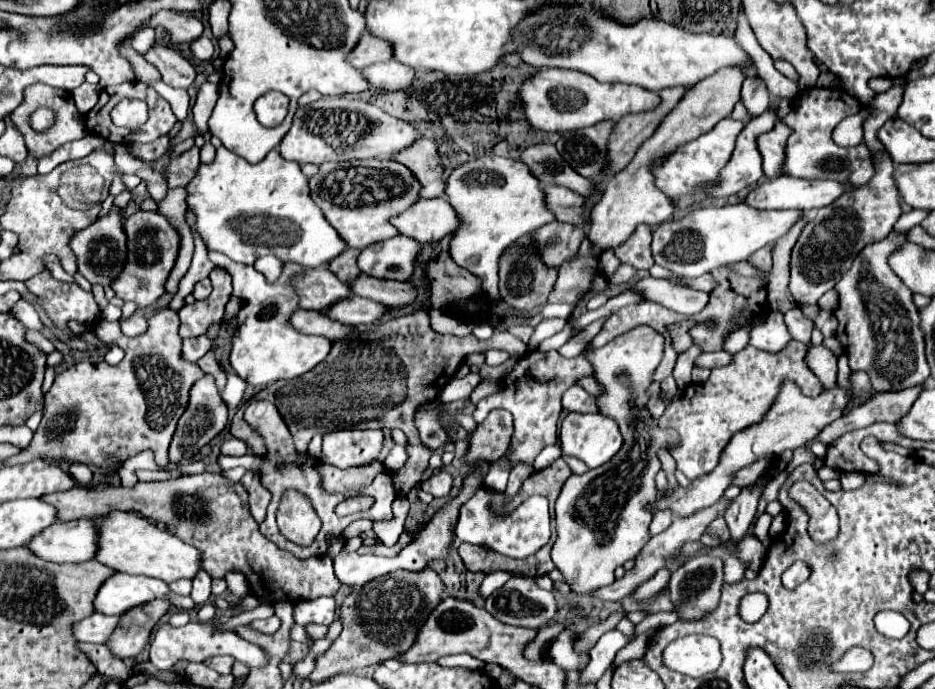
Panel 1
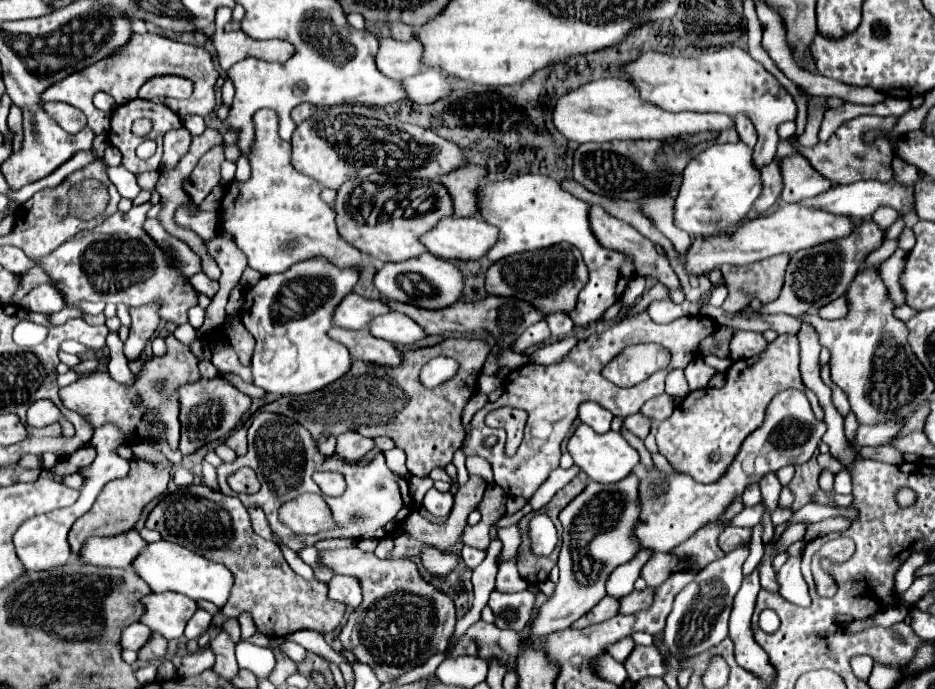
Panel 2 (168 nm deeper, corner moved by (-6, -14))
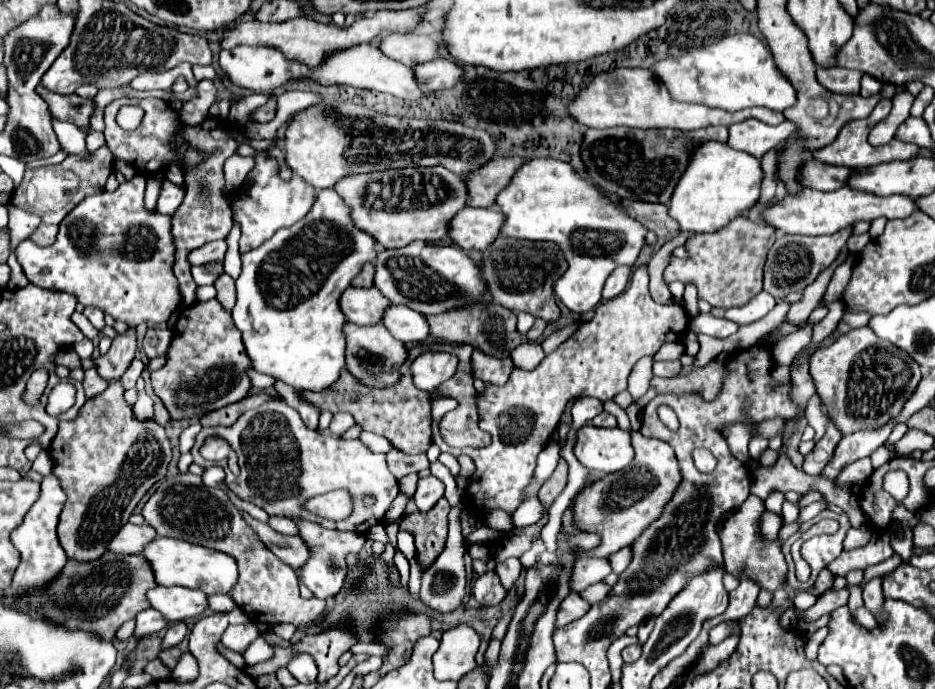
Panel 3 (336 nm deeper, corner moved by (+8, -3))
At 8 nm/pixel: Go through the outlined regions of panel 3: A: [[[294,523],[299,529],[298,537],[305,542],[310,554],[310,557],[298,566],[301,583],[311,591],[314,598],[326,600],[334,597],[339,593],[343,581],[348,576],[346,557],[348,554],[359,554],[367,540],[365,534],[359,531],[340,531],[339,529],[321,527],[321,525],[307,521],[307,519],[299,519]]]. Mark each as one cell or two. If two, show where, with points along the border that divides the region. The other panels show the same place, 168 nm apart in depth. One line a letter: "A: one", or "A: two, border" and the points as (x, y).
A: one

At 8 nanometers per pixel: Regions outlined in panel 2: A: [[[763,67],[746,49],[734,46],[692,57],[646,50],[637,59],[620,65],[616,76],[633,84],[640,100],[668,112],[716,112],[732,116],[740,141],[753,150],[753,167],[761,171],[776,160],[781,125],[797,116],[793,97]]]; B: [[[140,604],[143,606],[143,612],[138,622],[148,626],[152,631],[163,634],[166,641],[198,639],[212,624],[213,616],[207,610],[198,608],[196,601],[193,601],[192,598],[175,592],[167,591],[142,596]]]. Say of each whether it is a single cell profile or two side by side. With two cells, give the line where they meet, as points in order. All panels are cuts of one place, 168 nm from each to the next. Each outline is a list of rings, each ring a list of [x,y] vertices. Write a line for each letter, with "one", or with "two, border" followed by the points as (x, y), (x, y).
A: two, border (732, 117), (738, 112), (746, 113), (750, 117), (757, 134), (753, 148)
B: two, border (198, 608), (186, 621), (183, 639)

